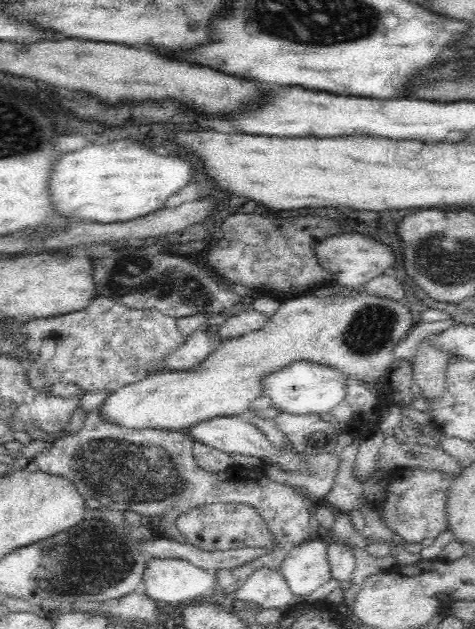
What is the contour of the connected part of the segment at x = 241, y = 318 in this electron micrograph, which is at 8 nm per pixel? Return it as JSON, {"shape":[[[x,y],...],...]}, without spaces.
{"shape":[[[249,308],[229,317],[219,325],[215,337],[222,338],[223,341],[234,339],[251,331],[263,329],[267,320],[268,315]]]}

